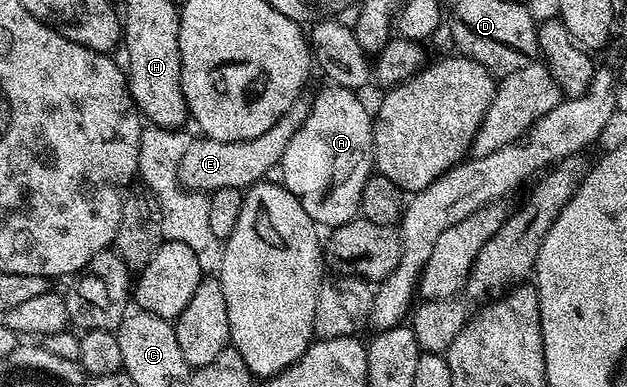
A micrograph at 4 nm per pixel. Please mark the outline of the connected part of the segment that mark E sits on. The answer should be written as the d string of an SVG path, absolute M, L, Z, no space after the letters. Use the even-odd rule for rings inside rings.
M308 99L296 100L291 106L291 110L287 110L287 114L283 114L283 118L279 118L279 122L275 122L275 126L271 126L271 130L267 130L267 134L259 134L259 138L251 138L243 142L223 142L208 138L194 139L182 161L179 162L180 185L190 193L208 194L224 188L248 190L253 185L262 183L267 170L270 170L271 166L280 164L283 150L287 150L287 142L291 142L291 138L295 138L299 126L303 126L309 113L309 105Z

